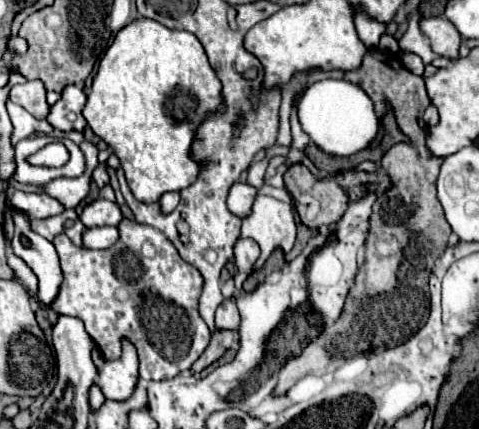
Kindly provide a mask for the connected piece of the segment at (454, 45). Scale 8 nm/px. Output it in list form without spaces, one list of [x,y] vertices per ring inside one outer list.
[[[431,17],[431,19],[421,19],[421,29],[429,37],[431,47],[437,55],[447,57],[447,59],[459,59],[461,37],[455,25],[439,17]]]

